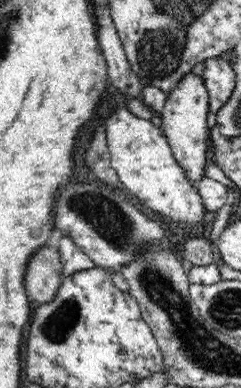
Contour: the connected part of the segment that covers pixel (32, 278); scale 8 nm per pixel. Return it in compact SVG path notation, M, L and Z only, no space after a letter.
M42 246L38 252L34 252L34 256L30 258L30 264L28 264L24 275L24 285L29 299L32 302L41 304L48 304L48 302L54 300L64 280L63 270L61 255L54 248Z

